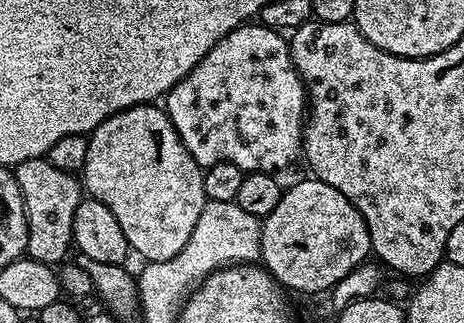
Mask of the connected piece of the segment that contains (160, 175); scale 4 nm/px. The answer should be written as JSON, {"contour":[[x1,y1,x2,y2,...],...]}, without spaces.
{"contour":[[152,103,150,105,138,105,132,109,121,111,109,119,105,119,105,123,98,125,87,137,87,142,89,143,89,155,85,155,85,163,81,170,81,181,85,186,86,192,94,200,105,203,109,207,109,211,113,211,114,217,117,218,117,223,121,223,121,231,125,231,125,239,128,246,134,252,136,249,143,256,142,260,144,262,168,261,169,259,173,259,173,255,177,255,177,251,181,251,181,247,185,247,185,243,189,243,189,235,193,235,193,227,197,227,197,219,208,200,203,190,203,169,193,159,193,155,189,155,189,151,181,143,181,139,173,127,173,123,167,117,166,108]]}

